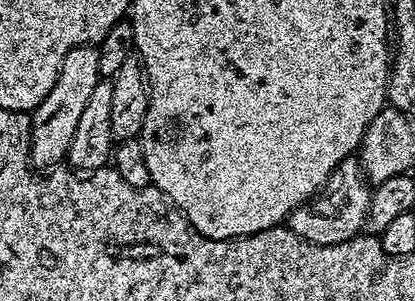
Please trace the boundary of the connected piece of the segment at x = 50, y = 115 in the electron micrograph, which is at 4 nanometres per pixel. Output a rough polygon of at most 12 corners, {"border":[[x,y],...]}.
{"border":[[96,45],[63,55],[59,79],[32,110],[29,163],[69,156],[79,115],[103,80]]}

